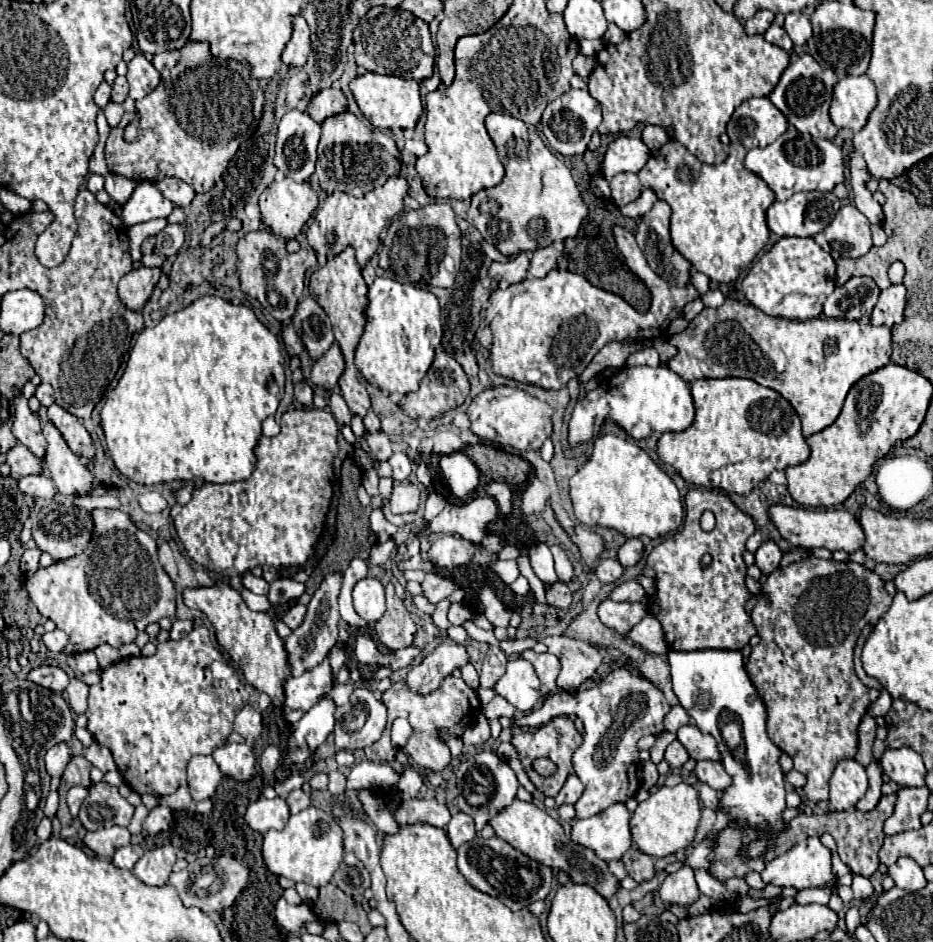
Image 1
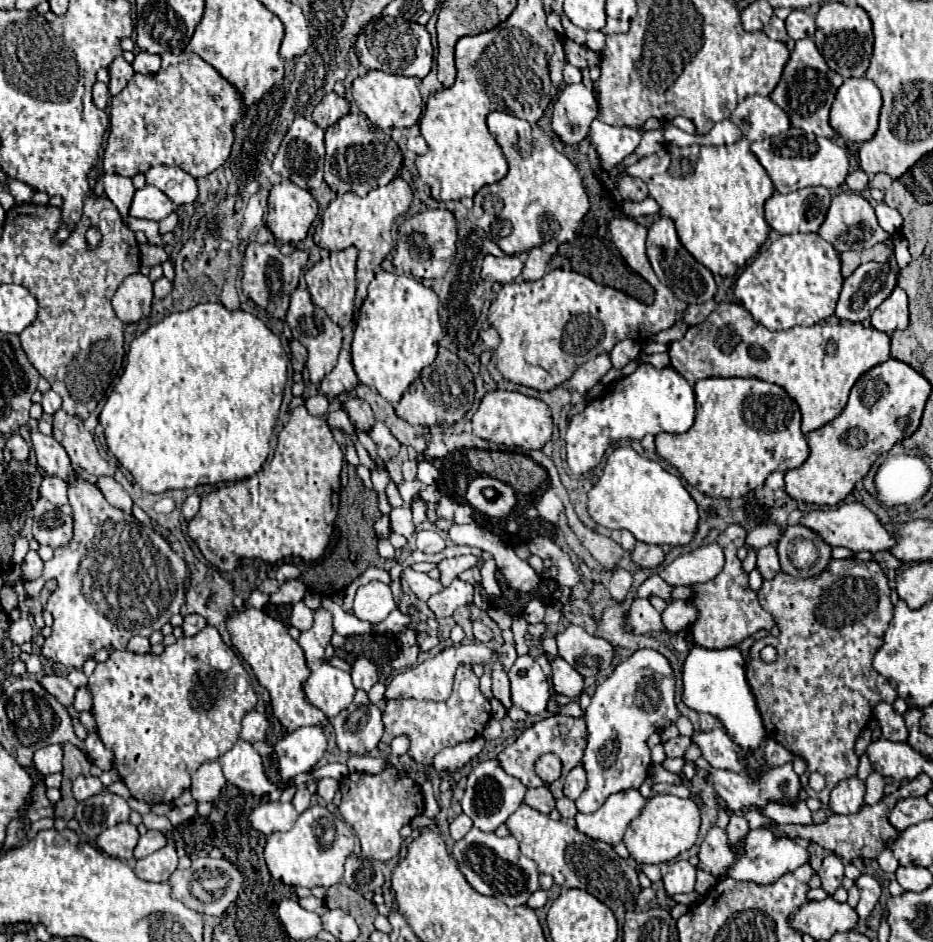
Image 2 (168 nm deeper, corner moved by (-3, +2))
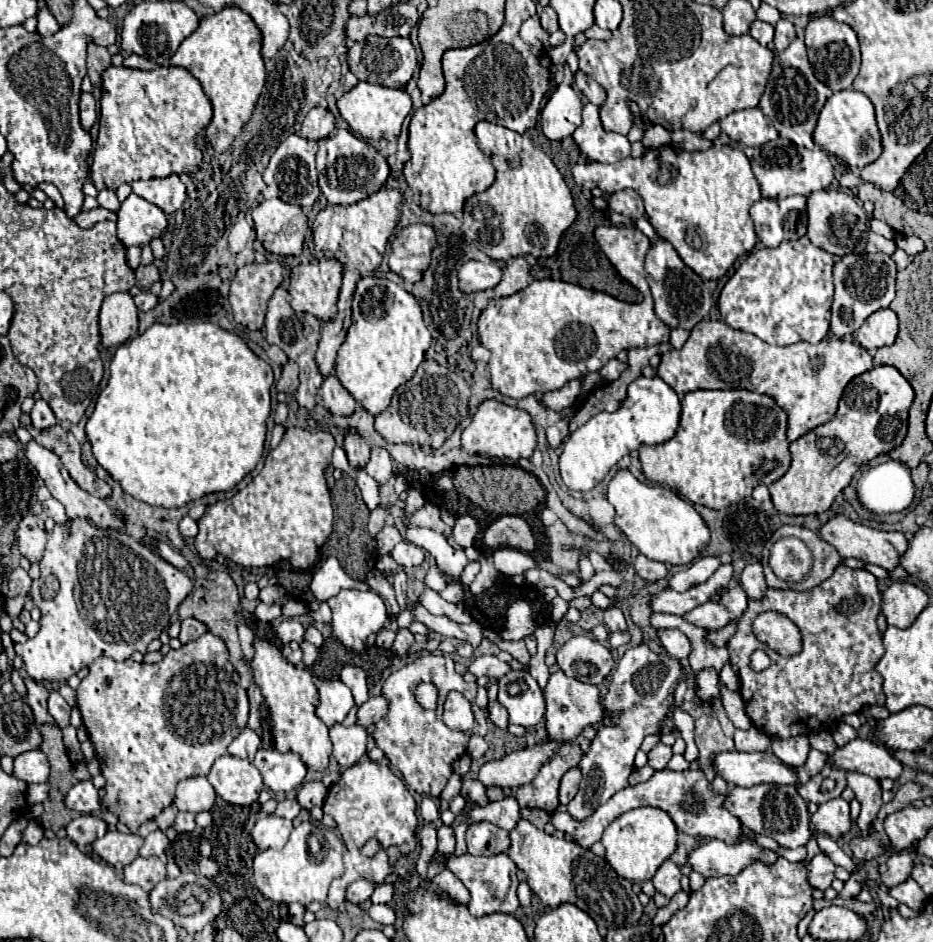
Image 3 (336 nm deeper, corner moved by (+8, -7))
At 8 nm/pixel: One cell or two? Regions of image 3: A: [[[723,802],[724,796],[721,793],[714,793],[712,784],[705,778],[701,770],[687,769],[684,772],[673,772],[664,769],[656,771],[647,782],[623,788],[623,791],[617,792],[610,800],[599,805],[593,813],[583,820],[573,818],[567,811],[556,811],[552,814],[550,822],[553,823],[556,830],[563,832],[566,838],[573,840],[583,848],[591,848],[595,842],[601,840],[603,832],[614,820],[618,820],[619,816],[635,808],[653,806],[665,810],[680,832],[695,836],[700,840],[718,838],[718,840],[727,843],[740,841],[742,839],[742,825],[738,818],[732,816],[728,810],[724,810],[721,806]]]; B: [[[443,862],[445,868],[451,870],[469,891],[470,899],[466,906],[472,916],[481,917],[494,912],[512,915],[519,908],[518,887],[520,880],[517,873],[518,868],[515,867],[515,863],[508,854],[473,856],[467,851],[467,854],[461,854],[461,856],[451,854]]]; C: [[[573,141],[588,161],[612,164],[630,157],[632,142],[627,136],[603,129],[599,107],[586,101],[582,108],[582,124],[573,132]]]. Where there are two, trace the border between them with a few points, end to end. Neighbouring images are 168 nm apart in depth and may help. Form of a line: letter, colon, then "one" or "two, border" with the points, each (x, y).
A: one
B: one
C: one

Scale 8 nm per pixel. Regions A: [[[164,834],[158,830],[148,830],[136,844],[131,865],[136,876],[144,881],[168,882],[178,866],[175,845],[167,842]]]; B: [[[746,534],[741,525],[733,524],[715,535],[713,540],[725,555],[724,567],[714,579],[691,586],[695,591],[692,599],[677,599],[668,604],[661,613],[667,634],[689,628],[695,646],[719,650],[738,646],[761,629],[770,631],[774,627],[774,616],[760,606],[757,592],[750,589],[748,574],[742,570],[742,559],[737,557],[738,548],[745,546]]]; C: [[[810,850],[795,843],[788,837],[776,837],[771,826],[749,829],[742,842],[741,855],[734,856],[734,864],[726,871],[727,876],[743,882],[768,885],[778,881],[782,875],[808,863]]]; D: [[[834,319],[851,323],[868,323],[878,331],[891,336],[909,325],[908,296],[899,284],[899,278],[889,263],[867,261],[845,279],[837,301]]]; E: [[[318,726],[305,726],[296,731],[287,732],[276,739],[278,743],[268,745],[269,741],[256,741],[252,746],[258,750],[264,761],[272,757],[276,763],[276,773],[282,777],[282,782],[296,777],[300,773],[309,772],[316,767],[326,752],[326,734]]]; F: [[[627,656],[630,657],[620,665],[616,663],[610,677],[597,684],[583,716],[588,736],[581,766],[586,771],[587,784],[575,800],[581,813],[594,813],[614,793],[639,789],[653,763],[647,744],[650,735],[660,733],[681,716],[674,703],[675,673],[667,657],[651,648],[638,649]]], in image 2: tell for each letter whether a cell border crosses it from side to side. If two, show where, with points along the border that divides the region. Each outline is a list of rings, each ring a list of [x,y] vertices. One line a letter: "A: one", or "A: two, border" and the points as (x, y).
A: two, border (167, 843), (153, 852), (134, 860)
B: two, border (692, 599), (698, 613), (689, 627)
C: one
D: two, border (899, 284), (872, 312), (869, 322)
E: one
F: one

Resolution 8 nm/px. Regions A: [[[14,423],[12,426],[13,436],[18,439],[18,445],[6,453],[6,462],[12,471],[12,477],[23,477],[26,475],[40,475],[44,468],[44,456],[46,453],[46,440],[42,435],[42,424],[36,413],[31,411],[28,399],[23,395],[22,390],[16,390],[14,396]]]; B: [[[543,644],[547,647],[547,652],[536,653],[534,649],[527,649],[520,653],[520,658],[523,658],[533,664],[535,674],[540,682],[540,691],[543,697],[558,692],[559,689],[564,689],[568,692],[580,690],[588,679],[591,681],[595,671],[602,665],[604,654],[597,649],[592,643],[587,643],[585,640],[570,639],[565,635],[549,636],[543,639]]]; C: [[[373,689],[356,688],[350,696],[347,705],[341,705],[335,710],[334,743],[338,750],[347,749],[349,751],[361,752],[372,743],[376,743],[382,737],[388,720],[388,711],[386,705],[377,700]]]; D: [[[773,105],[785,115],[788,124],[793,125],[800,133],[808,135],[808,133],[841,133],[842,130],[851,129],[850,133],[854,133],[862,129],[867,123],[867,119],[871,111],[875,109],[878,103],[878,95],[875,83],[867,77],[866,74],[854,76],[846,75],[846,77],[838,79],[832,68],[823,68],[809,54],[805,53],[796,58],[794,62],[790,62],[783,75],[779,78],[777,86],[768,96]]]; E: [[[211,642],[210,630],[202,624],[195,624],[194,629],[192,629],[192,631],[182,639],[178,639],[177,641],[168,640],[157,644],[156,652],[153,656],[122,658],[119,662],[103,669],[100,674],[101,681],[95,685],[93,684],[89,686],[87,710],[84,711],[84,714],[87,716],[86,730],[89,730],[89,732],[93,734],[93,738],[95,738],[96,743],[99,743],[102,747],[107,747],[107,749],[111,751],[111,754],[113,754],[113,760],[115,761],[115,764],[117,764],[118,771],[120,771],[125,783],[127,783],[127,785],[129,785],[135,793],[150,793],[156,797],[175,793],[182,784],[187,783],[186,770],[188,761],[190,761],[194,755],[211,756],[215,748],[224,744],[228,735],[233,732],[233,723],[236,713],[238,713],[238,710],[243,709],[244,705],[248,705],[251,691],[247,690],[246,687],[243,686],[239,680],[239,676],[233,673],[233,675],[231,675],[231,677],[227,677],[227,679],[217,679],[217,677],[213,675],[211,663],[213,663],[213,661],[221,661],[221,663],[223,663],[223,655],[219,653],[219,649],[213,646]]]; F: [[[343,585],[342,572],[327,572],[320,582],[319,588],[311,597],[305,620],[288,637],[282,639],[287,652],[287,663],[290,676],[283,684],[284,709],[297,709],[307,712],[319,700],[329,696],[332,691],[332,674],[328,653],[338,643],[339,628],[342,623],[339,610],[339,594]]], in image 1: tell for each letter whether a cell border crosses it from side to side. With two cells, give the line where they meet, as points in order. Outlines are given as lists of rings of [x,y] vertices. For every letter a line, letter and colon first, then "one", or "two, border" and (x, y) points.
A: two, border (18, 444), (24, 444), (37, 456), (43, 458)
B: two, border (547, 652), (554, 654), (559, 661), (559, 672), (555, 680), (559, 688)
C: one
D: two, border (839, 79), (833, 87), (829, 104), (829, 118), (842, 129)
E: one
F: two, border (327, 657), (313, 668), (305, 670), (299, 676), (290, 676)

